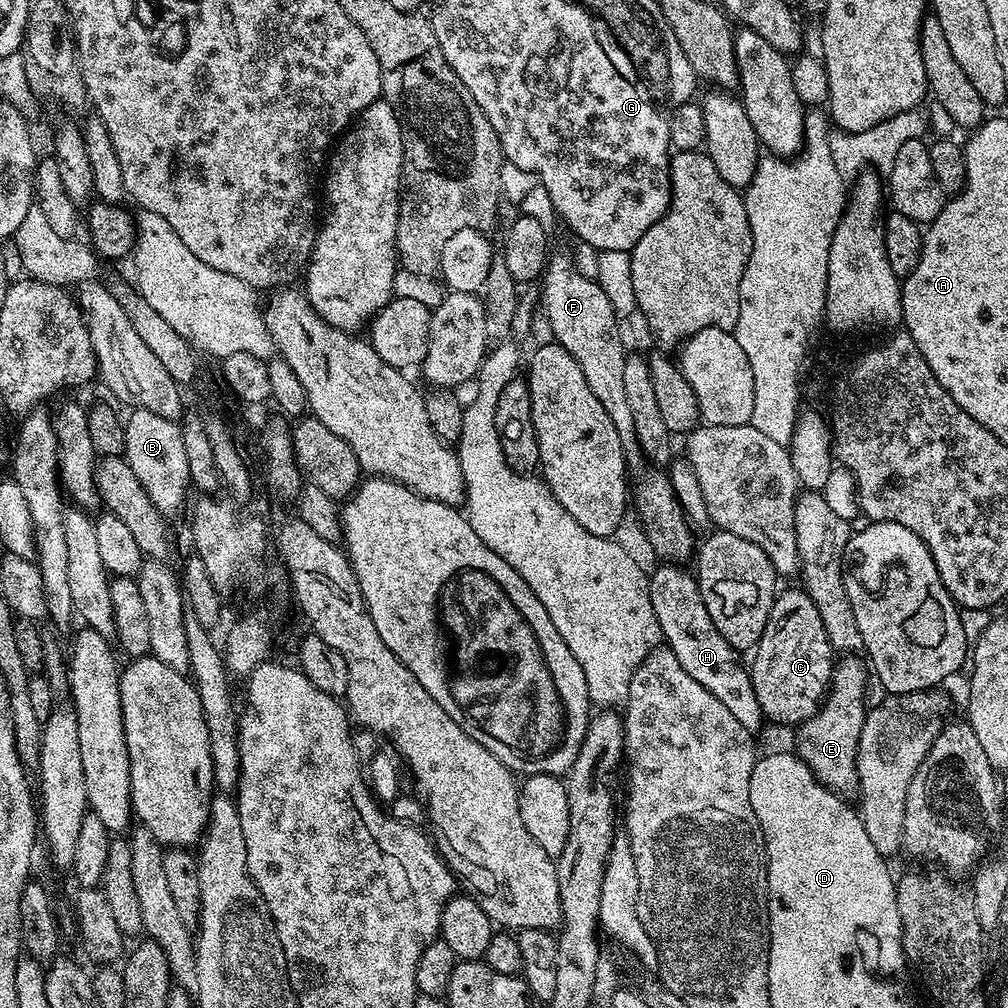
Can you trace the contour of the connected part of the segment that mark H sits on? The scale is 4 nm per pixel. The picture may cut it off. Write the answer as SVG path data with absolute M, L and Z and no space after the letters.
M664 562L659 566L661 568L656 573L651 573L650 576L649 596L654 617L657 618L661 630L663 643L674 654L674 658L678 658L678 662L682 662L682 670L686 670L686 674L690 674L690 678L694 678L694 682L706 686L706 690L710 690L710 694L714 694L718 698L718 702L722 702L722 706L726 706L726 710L730 710L730 714L734 714L734 719L742 722L742 726L746 726L748 732L759 733L759 728L766 724L766 717L758 706L758 698L754 694L752 673L746 667L745 661L744 664L740 661L741 653L732 648L730 642L726 642L726 638L722 638L722 634L718 634L718 626L714 626L714 621L710 618L710 614L706 610L706 602L702 602L700 586L695 575L689 569L688 572L684 569L687 567L677 566L672 562Z

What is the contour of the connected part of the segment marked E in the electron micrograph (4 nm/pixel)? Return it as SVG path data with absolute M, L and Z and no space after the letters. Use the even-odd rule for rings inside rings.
M844 654L835 661L832 681L824 693L824 703L809 720L795 729L795 755L806 762L806 766L810 766L821 784L845 798L855 797L860 786L856 769L856 747L866 715L864 695L868 692L868 676L870 680L869 669L865 661L860 659L856 654Z

